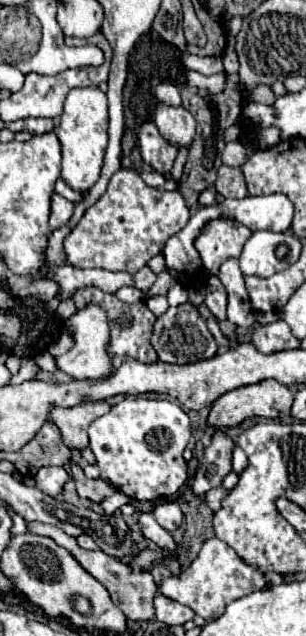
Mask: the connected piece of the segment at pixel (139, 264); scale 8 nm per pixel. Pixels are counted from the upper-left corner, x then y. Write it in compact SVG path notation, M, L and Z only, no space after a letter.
M120 168L110 178L106 192L98 198L98 202L94 206L90 206L84 212L78 226L68 234L68 238L64 240L64 250L66 250L68 262L72 266L78 266L78 268L104 268L104 270L110 270L110 272L126 270L130 274L136 274L140 268L144 268L148 264L150 258L154 258L156 254L162 252L162 246L166 244L166 240L172 234L180 232L186 226L188 218L190 218L190 212L188 212L186 200L184 200L180 190L168 192L168 190L150 188L136 170Z

